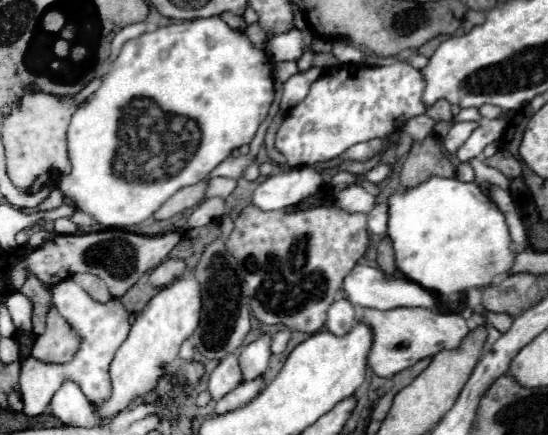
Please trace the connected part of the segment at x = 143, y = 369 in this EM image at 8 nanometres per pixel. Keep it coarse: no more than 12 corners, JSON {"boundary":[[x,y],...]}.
{"boundary":[[194,274],[164,286],[136,316],[112,364],[118,414],[178,358],[202,312]]}

